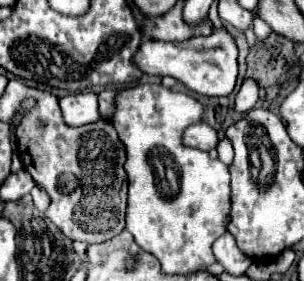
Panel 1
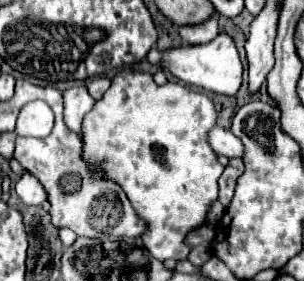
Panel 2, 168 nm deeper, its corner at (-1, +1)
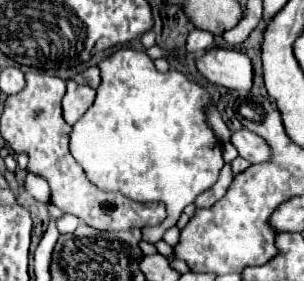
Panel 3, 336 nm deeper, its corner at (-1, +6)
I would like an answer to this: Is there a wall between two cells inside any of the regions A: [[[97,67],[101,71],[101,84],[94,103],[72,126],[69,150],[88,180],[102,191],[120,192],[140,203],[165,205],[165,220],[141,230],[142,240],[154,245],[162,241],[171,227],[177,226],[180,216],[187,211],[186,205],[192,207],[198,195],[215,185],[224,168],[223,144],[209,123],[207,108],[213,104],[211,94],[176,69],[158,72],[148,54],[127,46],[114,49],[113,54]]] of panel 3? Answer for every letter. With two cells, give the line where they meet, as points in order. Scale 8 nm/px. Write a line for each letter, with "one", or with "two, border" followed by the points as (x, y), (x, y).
A: one

